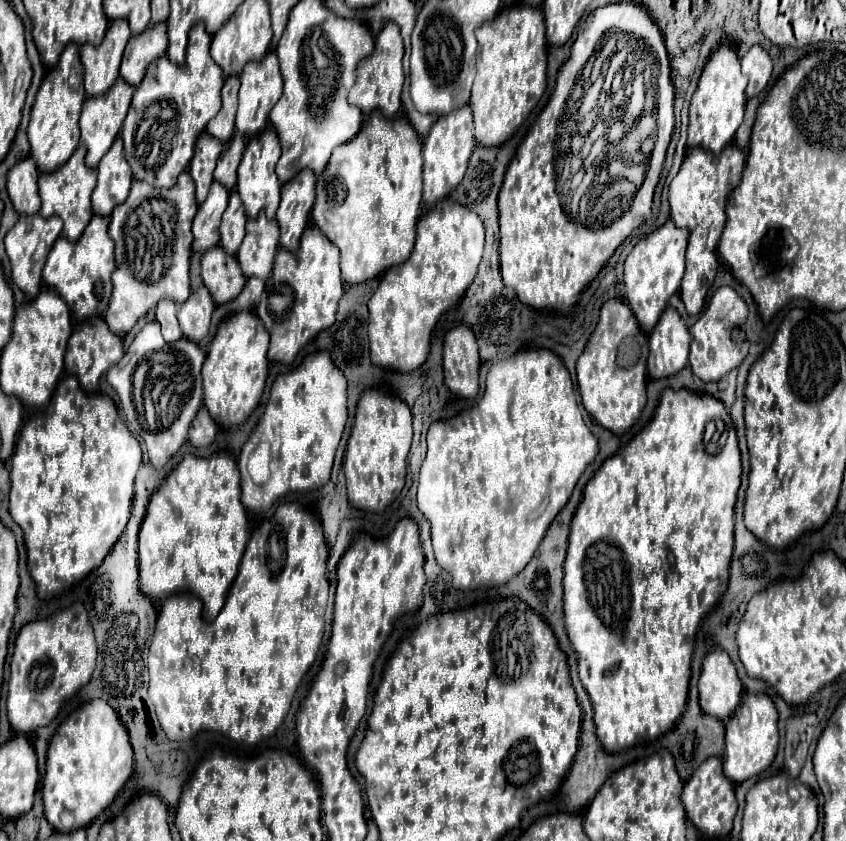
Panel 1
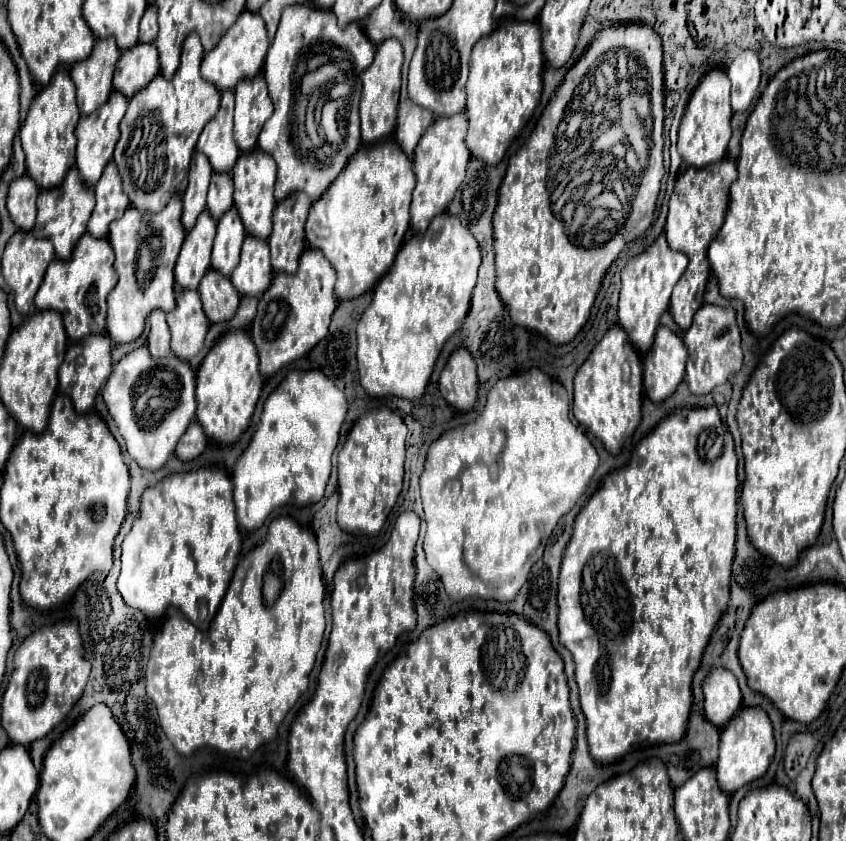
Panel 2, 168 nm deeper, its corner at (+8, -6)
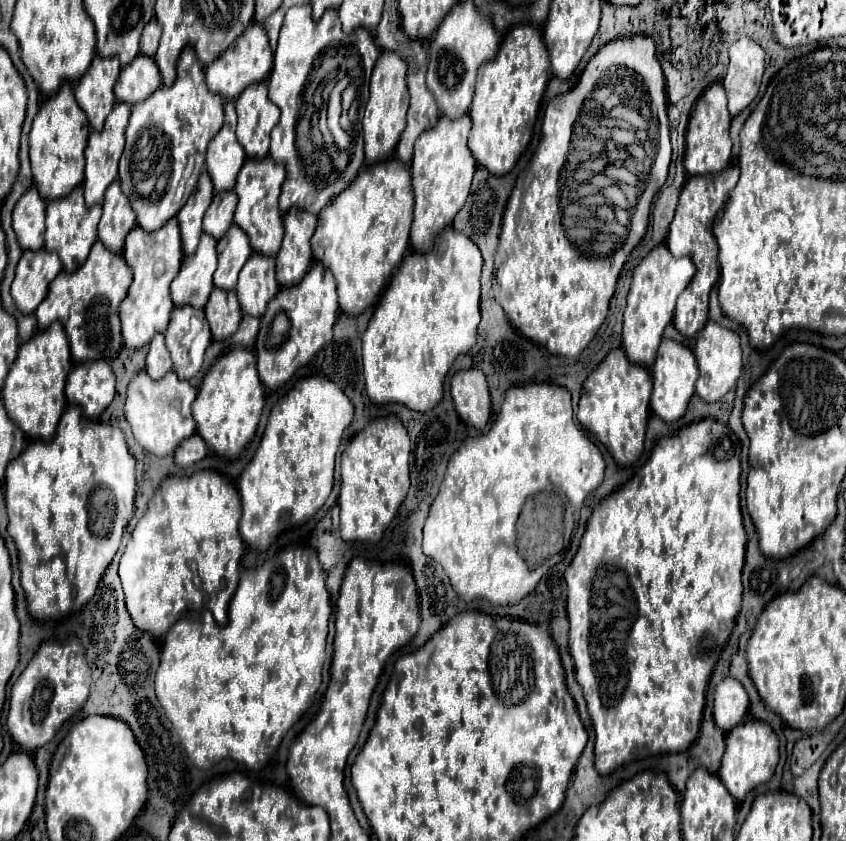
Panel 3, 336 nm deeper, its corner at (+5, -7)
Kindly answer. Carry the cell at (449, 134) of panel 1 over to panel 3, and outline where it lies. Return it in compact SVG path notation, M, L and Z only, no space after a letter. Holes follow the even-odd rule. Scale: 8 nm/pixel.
M442 115L434 127L424 131L412 155L412 191L414 191L414 221L410 229L410 245L428 253L434 247L436 235L452 225L454 215L464 207L470 195L470 183L476 171L476 161L468 149L468 133L470 133L470 117L462 115L458 119L450 119Z

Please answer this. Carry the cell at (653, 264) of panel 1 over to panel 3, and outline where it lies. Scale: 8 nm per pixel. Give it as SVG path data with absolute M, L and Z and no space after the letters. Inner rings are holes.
M658 245L656 249L652 249L634 269L632 287L628 293L628 305L624 311L624 333L622 333L622 347L630 363L638 363L646 369L654 365L664 329L672 321L676 299L680 291L684 291L686 283L692 281L694 275L696 275L696 267L692 259L672 257L666 245Z

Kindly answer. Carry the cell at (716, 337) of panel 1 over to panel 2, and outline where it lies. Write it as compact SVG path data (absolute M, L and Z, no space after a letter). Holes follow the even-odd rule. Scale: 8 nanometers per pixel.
M703 304L693 318L693 324L683 336L683 342L689 350L689 364L685 372L685 380L693 394L709 394L715 386L729 380L735 372L739 372L743 364L741 352L741 334L735 322L735 310L731 306Z

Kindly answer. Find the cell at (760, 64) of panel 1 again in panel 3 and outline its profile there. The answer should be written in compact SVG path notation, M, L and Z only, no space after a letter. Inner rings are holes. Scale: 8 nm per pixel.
M740 37L728 51L730 63L722 85L728 93L728 111L734 117L758 95L764 75L764 49L750 37Z

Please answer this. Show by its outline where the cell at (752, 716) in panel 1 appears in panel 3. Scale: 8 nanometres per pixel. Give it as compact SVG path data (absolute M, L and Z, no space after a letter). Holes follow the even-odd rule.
M748 719L734 727L726 735L726 751L722 755L722 765L718 771L718 777L722 783L726 783L726 789L730 795L734 795L736 801L742 801L754 787L760 783L766 783L778 765L778 737L772 731L768 723L762 723L758 719Z

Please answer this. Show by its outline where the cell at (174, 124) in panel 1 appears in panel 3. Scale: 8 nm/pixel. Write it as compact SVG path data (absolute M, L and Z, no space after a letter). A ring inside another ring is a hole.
M186 47L180 53L176 67L178 67L178 77L172 87L162 85L162 87L158 87L158 91L154 91L154 95L150 95L150 99L132 107L130 123L126 129L126 147L124 147L124 153L120 159L120 177L118 179L122 185L122 193L128 197L132 209L136 211L138 225L146 231L160 229L166 221L176 217L176 213L182 209L182 205L186 203L186 199L190 197L190 193L196 187L196 185L186 185L182 201L176 201L176 189L178 189L178 181L184 173L186 161L192 155L196 157L196 163L204 161L206 147L212 141L212 137L220 131L222 121L224 121L224 99L220 95L214 95L206 87L202 65L198 63L192 47Z

